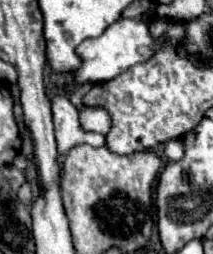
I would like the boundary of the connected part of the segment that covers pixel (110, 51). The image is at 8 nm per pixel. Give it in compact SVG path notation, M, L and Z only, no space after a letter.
M120 18L114 24L110 24L110 28L106 28L106 32L98 38L90 38L84 40L76 52L82 60L82 66L78 70L72 72L74 80L72 84L86 84L86 82L108 82L114 76L122 74L124 70L128 70L130 66L148 60L156 50L158 50L158 40L154 40L148 32L148 24L142 18Z

